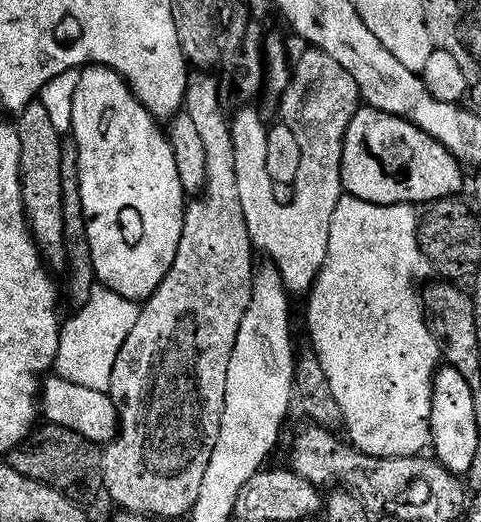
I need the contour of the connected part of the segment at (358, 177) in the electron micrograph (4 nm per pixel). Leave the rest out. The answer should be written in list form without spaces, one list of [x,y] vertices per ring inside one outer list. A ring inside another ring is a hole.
[[[363,105],[346,133],[344,190],[347,195],[378,205],[419,204],[422,200],[433,202],[459,193],[458,189],[462,186],[462,165],[446,145],[407,118],[398,118],[395,114],[385,114],[373,106]]]

